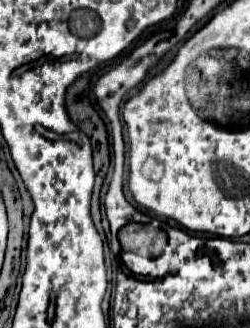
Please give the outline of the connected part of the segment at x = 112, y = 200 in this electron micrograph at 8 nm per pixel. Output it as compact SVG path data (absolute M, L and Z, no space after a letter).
M114 174L112 182L110 182L110 190L104 198L104 206L106 206L106 216L110 218L110 228L112 232L118 232L124 222L134 220L134 222L146 222L146 216L124 198L124 190L122 190L122 174Z

